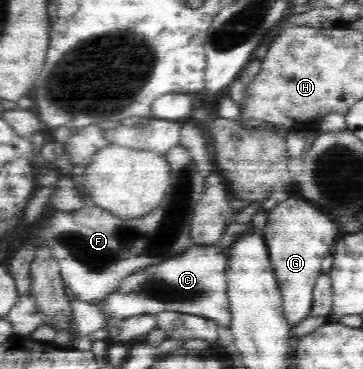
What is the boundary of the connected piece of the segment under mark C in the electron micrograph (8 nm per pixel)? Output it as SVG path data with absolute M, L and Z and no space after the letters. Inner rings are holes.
M216 243L211 245L193 245L183 254L170 257L161 264L142 268L124 278L120 287L106 300L94 303L103 316L110 320L142 314L158 314L174 311L214 320L219 326L231 328L231 312L227 296L225 271L229 254L222 252Z

